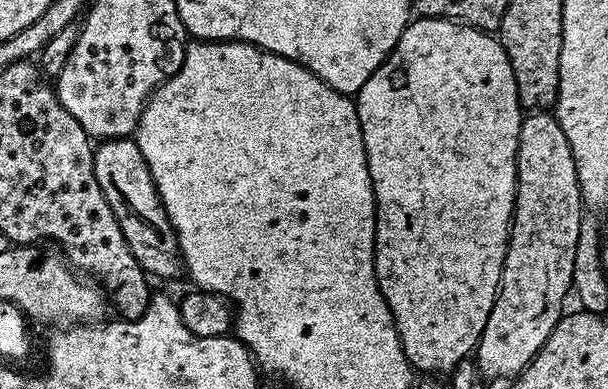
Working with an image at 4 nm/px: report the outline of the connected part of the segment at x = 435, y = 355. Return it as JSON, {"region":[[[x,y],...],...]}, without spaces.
{"region":[[[435,16],[414,18],[400,34],[396,46],[386,55],[386,61],[356,93],[356,103],[376,202],[374,269],[380,294],[384,294],[384,302],[388,302],[388,310],[400,334],[404,354],[410,359],[411,369],[419,373],[453,373],[461,365],[458,363],[477,349],[484,326],[488,326],[488,314],[492,314],[492,306],[498,297],[506,244],[510,240],[510,220],[514,216],[514,195],[518,189],[518,135],[522,129],[524,109],[518,102],[516,78],[512,74],[508,54],[502,49],[497,35],[481,32],[457,20],[441,20]]]}

